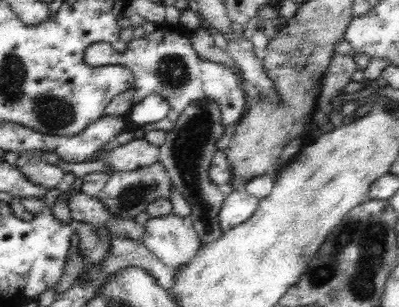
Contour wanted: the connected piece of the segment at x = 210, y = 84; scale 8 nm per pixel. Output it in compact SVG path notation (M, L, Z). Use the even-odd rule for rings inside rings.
M165 24L142 38L131 40L123 52L108 49L108 47L92 47L86 53L88 65L106 65L106 63L120 63L132 70L135 81L133 83L134 104L141 103L150 95L160 95L170 107L167 117L155 124L144 125L145 132L162 130L170 133L178 121L178 117L186 112L192 103L198 101L214 101L221 110L221 124L225 130L231 130L246 113L250 100L241 85L242 79L234 70L224 64L209 62L202 59L194 51L191 42L192 31L179 25L169 28Z

